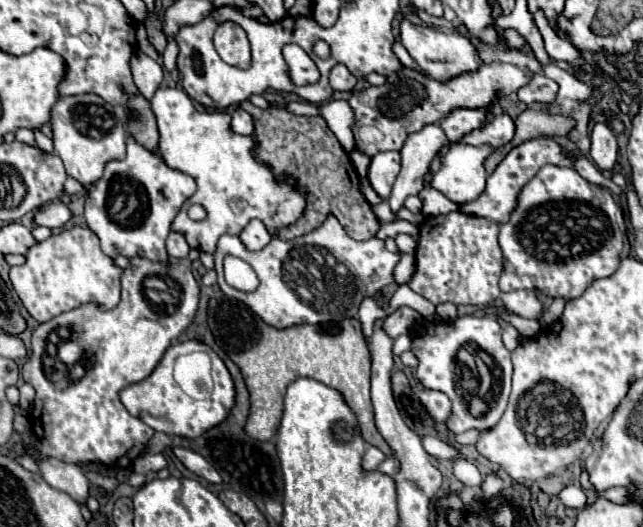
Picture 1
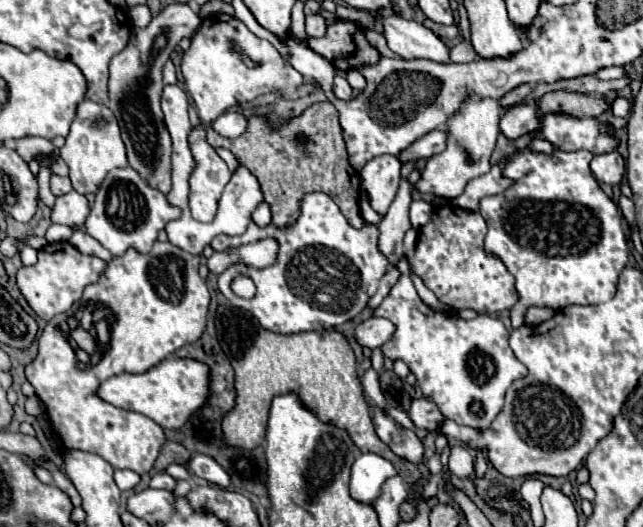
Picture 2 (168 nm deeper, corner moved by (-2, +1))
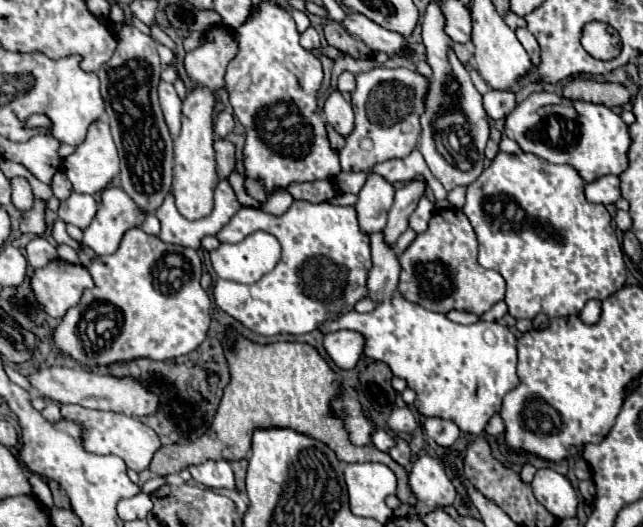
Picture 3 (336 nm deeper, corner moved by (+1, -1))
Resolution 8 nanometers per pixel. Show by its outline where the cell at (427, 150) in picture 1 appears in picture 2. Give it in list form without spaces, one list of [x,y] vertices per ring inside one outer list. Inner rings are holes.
[[[403,164],[399,192],[379,224],[379,250],[387,256],[391,266],[395,266],[403,256],[403,236],[411,228],[409,204],[413,200],[413,184],[409,182],[409,174],[413,170],[415,164]]]

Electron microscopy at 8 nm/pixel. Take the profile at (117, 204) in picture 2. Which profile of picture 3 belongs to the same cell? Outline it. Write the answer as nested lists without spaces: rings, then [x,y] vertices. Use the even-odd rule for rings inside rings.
[[[106,188],[98,214],[84,230],[82,242],[96,254],[114,254],[124,232],[138,226],[144,218],[122,188]]]

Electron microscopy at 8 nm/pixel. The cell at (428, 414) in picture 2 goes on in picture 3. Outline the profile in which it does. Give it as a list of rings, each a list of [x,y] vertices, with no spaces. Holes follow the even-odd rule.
[[[394,408],[388,418],[388,428],[392,434],[410,434],[416,430],[416,418],[410,408]]]

